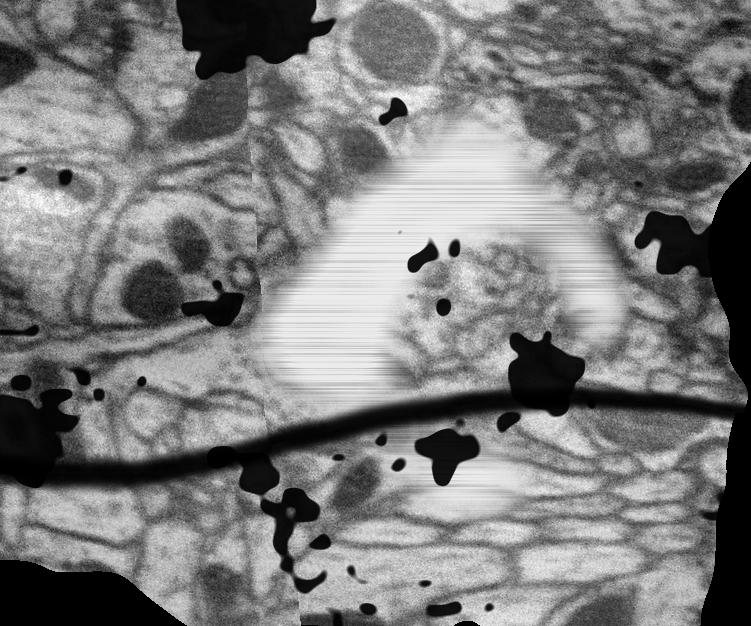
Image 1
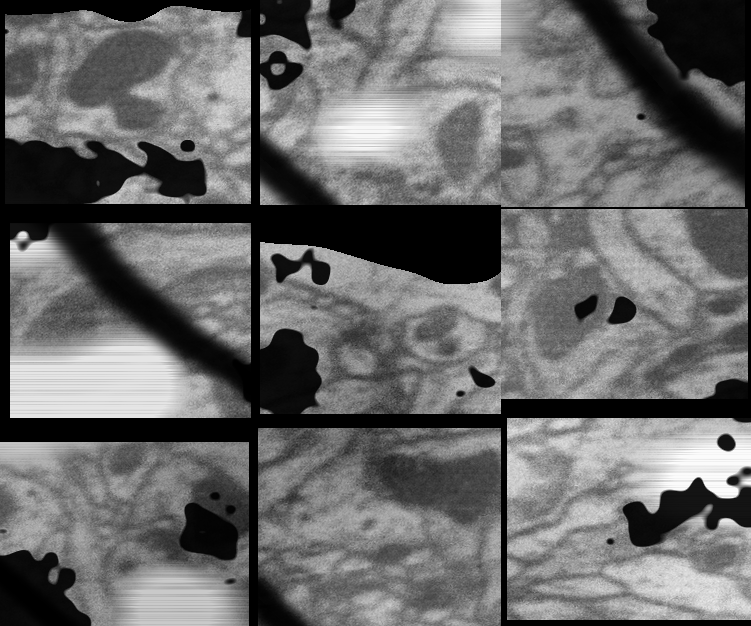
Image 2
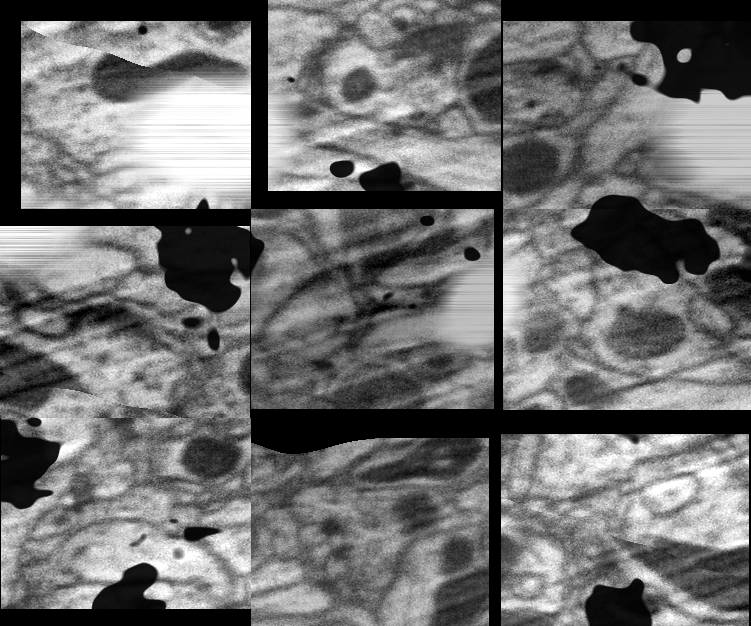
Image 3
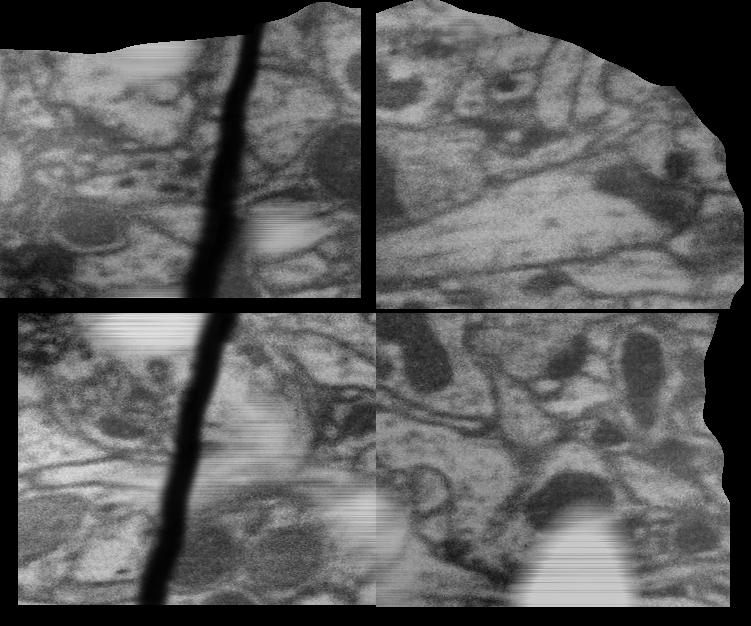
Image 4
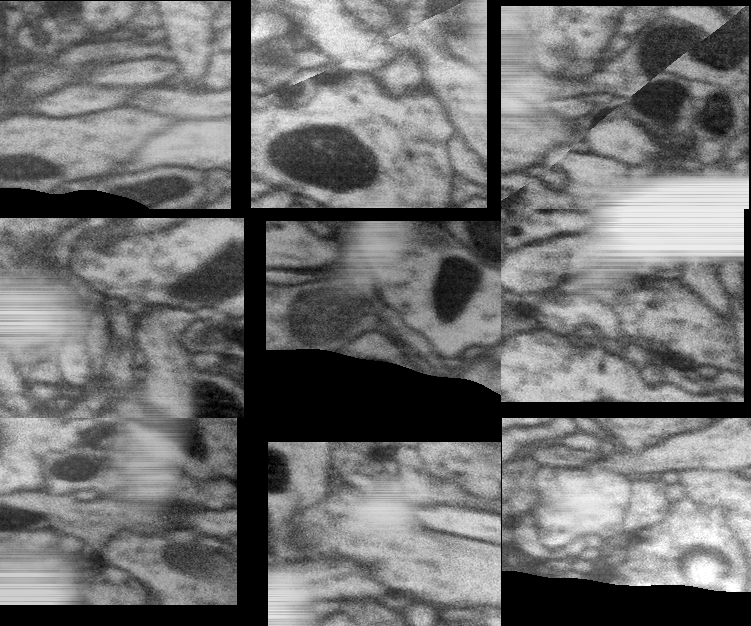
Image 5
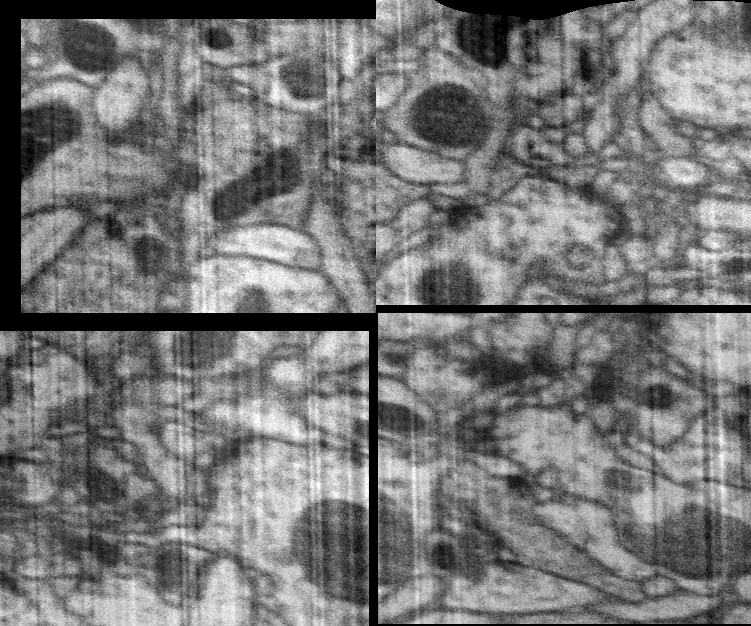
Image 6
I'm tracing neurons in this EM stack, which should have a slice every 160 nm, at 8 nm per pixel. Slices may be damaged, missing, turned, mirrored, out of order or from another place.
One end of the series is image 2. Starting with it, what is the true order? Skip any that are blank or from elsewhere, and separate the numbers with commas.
2, 6, 1, 4, 5, 3

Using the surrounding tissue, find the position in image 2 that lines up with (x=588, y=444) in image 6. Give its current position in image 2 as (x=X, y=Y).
(x=604, y=200)

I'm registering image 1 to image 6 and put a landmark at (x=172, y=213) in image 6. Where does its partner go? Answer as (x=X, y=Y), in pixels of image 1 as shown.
(x=101, y=154)

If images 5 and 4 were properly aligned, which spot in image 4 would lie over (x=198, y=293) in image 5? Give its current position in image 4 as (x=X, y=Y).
(x=231, y=418)

